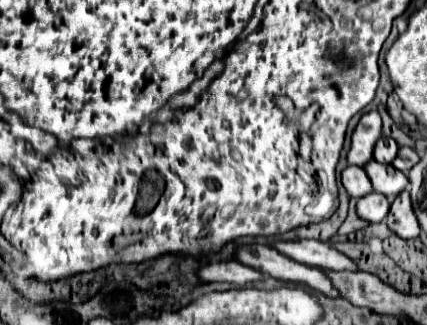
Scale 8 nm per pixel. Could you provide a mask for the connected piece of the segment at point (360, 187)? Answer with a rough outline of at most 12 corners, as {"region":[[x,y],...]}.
{"region":[[348,165],[342,185],[348,195],[360,199],[372,191],[366,171]]}

